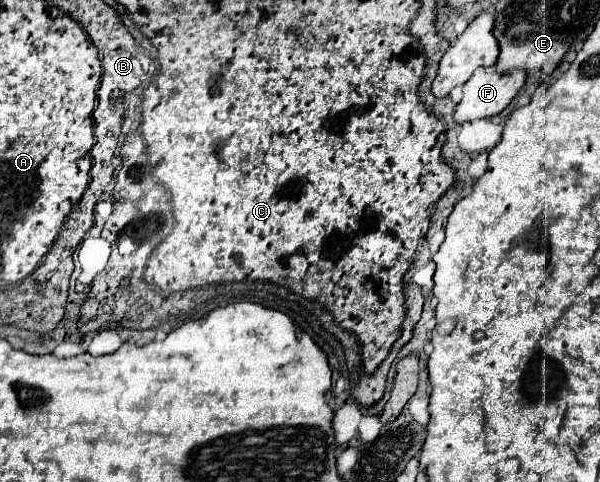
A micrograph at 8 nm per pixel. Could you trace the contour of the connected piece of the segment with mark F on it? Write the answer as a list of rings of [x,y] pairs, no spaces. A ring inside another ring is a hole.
[[[490,66],[482,68],[480,72],[474,72],[474,76],[462,88],[464,98],[454,112],[454,120],[458,124],[464,124],[500,114],[518,94],[524,82],[526,82],[524,70],[498,74],[496,68]]]

